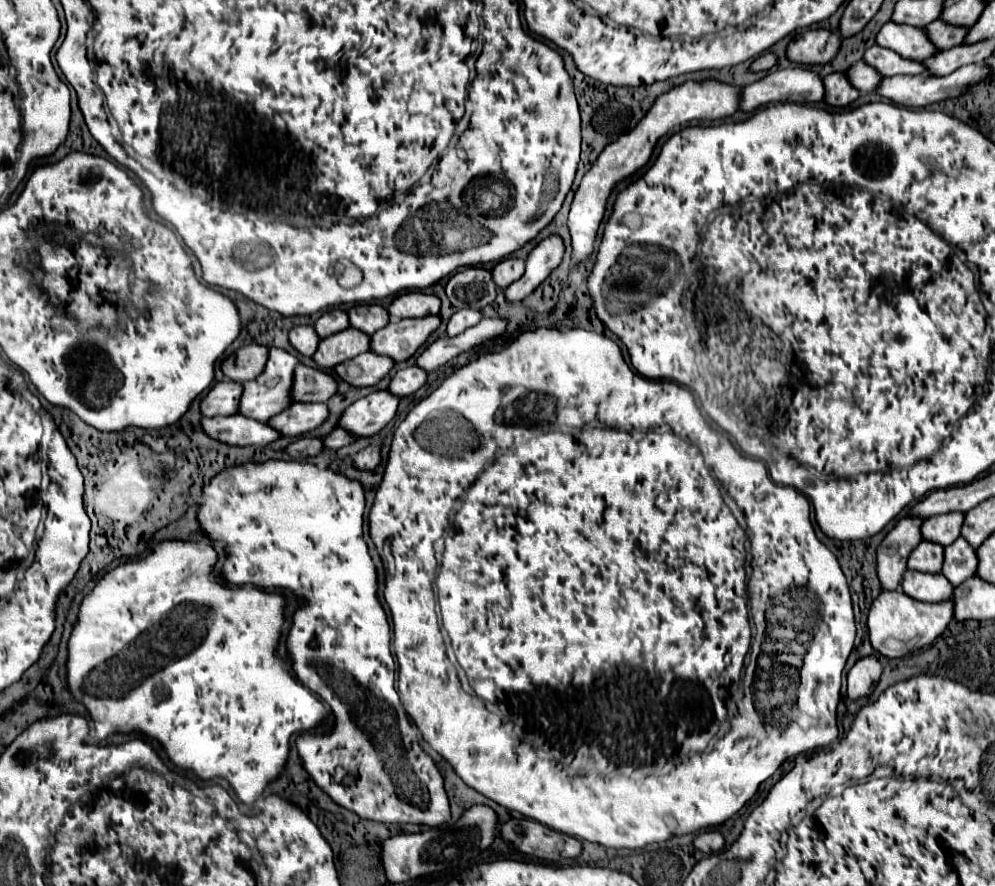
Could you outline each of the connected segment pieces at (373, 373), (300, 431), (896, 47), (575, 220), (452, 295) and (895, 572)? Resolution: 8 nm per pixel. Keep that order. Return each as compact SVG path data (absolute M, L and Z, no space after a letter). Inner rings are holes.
M373 351L361 353L355 359L343 361L335 367L335 371L351 385L365 387L379 383L395 365L395 361L387 355L375 355Z
M293 403L293 407L281 411L275 419L269 419L269 423L285 437L301 437L317 429L327 417L329 407L325 403Z
M885 23L881 31L877 33L877 45L887 47L891 51L897 51L903 57L909 59L929 59L939 53L939 49L933 45L925 29L901 25L901 23Z
M717 79L685 81L683 85L677 85L671 91L663 93L661 97L657 97L653 107L637 123L635 129L631 129L629 133L621 135L617 141L609 143L601 151L601 155L597 157L593 167L583 175L583 181L581 181L579 189L575 191L575 199L571 203L567 225L569 225L569 231L571 231L571 239L573 239L573 259L581 261L581 259L585 259L593 251L597 229L599 229L599 223L603 219L605 203L609 199L609 193L611 193L613 185L617 181L633 175L637 169L641 169L649 161L649 157L653 153L653 147L655 147L655 143L657 143L657 139L661 135L665 135L671 129L677 129L681 125L687 125L691 121L721 119L721 117L733 115L739 109L739 105L741 105L741 97L739 95L743 95L743 87L721 83Z
M465 267L459 273L455 273L447 287L447 297L453 303L453 307L475 307L483 309L485 305L491 305L497 297L497 285L493 281L491 269L485 267Z
M903 517L883 539L877 549L877 575L883 589L893 591L899 587L901 577L907 569L907 559L917 547L921 537L923 517Z

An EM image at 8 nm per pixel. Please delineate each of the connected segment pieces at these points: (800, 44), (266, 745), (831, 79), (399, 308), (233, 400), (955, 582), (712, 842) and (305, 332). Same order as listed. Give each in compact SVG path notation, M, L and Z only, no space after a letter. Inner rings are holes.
M807 29L797 39L793 39L787 47L787 55L791 61L805 65L825 65L841 49L839 33L829 29Z
M163 541L157 549L151 551L145 559L131 561L125 565L119 565L117 569L109 571L97 585L95 589L83 599L81 609L79 609L79 623L71 633L69 639L69 661L67 661L67 683L77 701L81 701L87 707L90 733L89 744L101 745L107 739L108 729L123 729L123 731L141 731L153 739L159 739L169 755L169 759L181 767L189 769L201 779L225 779L233 785L237 791L237 799L241 805L251 807L253 801L259 797L263 787L275 779L289 753L289 737L293 733L303 733L311 727L315 727L323 715L323 703L313 697L313 693L303 687L291 671L285 671L283 659L277 655L277 641L281 635L283 627L283 609L285 609L285 599L279 593L265 593L255 587L227 587L217 583L211 577L211 569L217 561L217 555L211 545L205 543L193 543L193 541ZM151 675L159 675L155 687L151 689Z
M843 71L829 73L823 79L823 83L825 83L825 101L829 105L847 107L849 103L853 103L859 97L859 91L851 85L851 81L847 79L847 73L843 73Z
M409 291L389 305L389 315L399 319L413 319L413 317L425 317L435 315L441 309L441 299L437 295L427 295L421 291Z
M231 379L217 383L201 401L201 413L205 417L235 415L239 413L239 399L243 395L243 385Z
M959 537L955 543L945 547L943 575L951 581L953 587L959 587L965 579L973 577L977 573L977 567L979 567L979 559L975 547L971 547L963 537Z
M703 831L695 837L695 847L705 855L713 855L721 851L725 845L725 837L721 831Z
M299 325L299 327L293 327L289 331L289 339L291 339L291 345L301 353L301 355L307 355L311 357L319 343L321 343L321 337L315 333L315 327L313 325Z

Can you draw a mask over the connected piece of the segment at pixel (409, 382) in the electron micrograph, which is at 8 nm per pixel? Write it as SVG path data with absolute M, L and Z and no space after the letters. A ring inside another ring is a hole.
M411 365L411 367L401 369L401 371L395 373L395 377L393 377L389 389L391 389L395 395L405 397L405 395L411 395L411 393L415 393L417 389L421 389L421 387L425 385L425 381L427 381L427 371L421 369L419 365Z

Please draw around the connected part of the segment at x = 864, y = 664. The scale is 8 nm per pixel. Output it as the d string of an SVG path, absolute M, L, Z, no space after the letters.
M867 655L867 657L857 659L857 663L847 673L847 681L849 681L847 695L851 699L869 697L881 677L881 673L883 673L883 665L879 663L877 655Z

